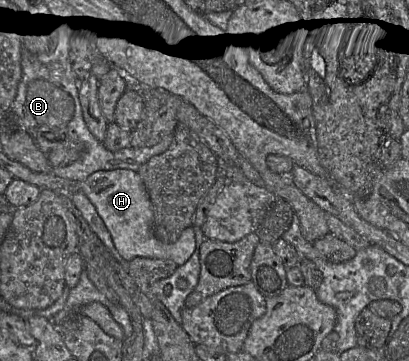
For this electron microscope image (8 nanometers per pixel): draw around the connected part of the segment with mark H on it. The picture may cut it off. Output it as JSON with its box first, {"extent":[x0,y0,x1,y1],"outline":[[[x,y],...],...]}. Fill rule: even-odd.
{"extent":[28,169,196,266],"outline":[[[130,169],[101,170],[92,173],[84,181],[60,178],[52,171],[32,172],[28,183],[41,190],[50,189],[57,193],[83,192],[96,208],[124,261],[129,262],[135,257],[169,259],[181,266],[195,251],[196,241],[193,226],[186,228],[174,243],[164,243],[155,236],[153,207],[143,180],[137,171]]]}

